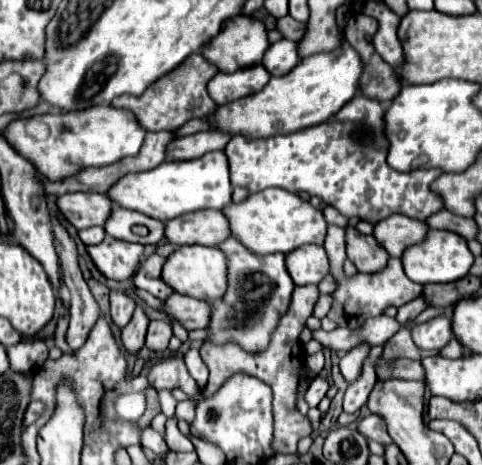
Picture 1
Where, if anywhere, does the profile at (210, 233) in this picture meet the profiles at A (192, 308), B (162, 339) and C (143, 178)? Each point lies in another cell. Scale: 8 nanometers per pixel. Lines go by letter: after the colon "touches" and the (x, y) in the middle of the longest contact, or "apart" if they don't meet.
A: apart
B: apart
C: touches (194, 211)

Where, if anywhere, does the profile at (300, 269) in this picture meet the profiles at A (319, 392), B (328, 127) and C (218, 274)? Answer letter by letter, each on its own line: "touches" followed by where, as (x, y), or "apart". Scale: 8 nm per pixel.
A: apart
B: apart
C: apart

